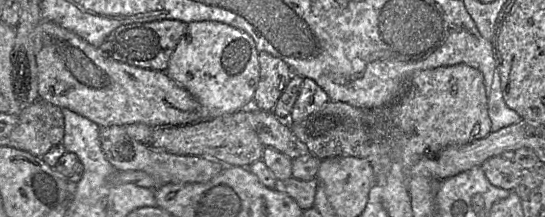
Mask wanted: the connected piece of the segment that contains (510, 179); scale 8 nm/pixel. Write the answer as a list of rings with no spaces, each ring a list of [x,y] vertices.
[[[501,155],[490,157],[482,163],[481,168],[493,186],[507,190],[517,188],[525,172]]]

